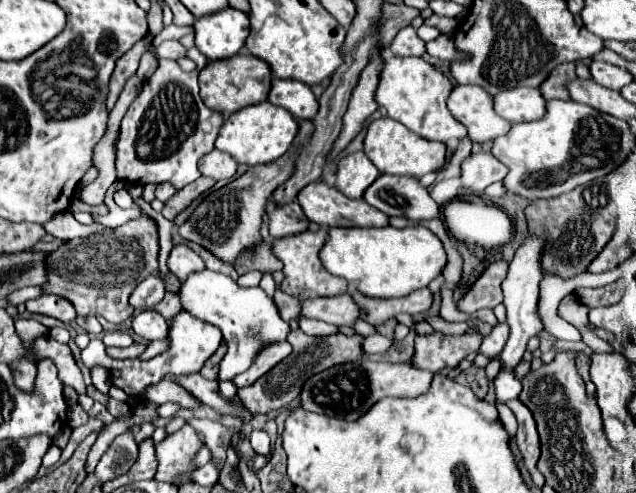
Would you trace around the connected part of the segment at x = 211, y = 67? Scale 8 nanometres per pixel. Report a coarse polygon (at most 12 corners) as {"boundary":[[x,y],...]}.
{"boundary":[[252,54],[200,72],[208,108],[232,116],[268,100],[270,66]]}

